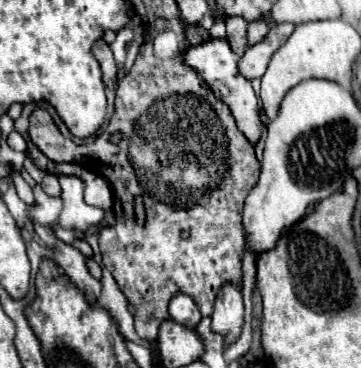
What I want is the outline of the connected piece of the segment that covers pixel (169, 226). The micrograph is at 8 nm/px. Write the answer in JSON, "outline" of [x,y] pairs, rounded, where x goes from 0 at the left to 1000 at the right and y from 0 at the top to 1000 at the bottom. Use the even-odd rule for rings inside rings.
{"outline":[[[485,46],[485,49],[482,49],[482,52],[488,52],[488,57],[482,57],[482,63],[476,63],[476,68],[465,68],[465,73],[471,73],[471,79],[465,79],[465,84],[482,84],[482,90],[488,90],[488,101],[493,101],[493,117],[499,117],[499,139],[493,139],[493,144],[488,144],[488,149],[482,149],[482,155],[471,155],[471,160],[460,160],[460,166],[449,166],[449,160],[438,160],[438,155],[432,155],[432,149],[427,149],[427,133],[421,133],[421,122],[416,122],[416,111],[421,111],[421,106],[416,106],[416,84],[410,84],[410,95],[404,95],[404,101],[410,101],[410,111],[404,111],[404,117],[399,117],[399,122],[393,122],[393,133],[388,133],[388,144],[382,144],[382,155],[377,155],[377,166],[371,166],[371,182],[366,182],[366,188],[360,188],[360,198],[355,198],[355,204],[349,204],[349,209],[343,209],[343,215],[332,215],[332,226],[327,226],[327,242],[321,242],[321,313],[316,313],[316,318],[310,318],[310,323],[305,323],[305,334],[299,334],[299,345],[294,345],[294,356],[288,356],[288,361],[277,361],[277,372],[271,372],[271,383],[266,383],[266,389],[255,389],[255,405],[260,405],[260,394],[266,394],[266,432],[260,432],[260,427],[255,427],[255,432],[249,432],[249,394],[211,394],[211,389],[205,389],[205,383],[199,383],[199,378],[183,378],[183,372],[177,372],[177,367],[172,367],[172,361],[166,361],[166,356],[161,356],[161,345],[155,345],[155,334],[150,334],[150,323],[144,323],[144,318],[139,318],[139,307],[133,307],[133,302],[127,302],[127,296],[100,296],[100,302],[94,302],[94,307],[89,307],[89,318],[83,318],[83,372],[89,372],[89,389],[100,389],[100,399],[111,399],[111,410],[116,410],[116,416],[122,416],[122,421],[127,421],[127,427],[133,427],[133,432],[144,432],[144,438],[150,438],[150,443],[172,443],[172,438],[188,438],[188,443],[216,443],[216,448],[227,448],[227,454],[233,454],[233,459],[244,459],[244,465],[255,465],[255,459],[266,459],[266,470],[277,470],[277,476],[283,476],[283,481],[288,481],[288,486],[299,486],[299,497],[305,497],[305,508],[310,508],[310,514],[316,514],[316,519],[310,519],[310,524],[316,524],[316,557],[310,557],[310,573],[316,573],[316,584],[321,584],[321,611],[316,611],[316,617],[288,617],[288,622],[283,622],[283,628],[277,628],[277,633],[271,633],[271,660],[277,660],[277,682],[283,682],[283,709],[288,709],[288,726],[294,726],[294,731],[299,731],[299,736],[305,736],[305,742],[310,742],[310,747],[316,747],[316,758],[321,758],[321,769],[327,769],[327,780],[332,780],[332,791],[338,791],[338,796],[343,796],[343,802],[349,802],[349,813],[355,813],[355,823],[366,823],[366,834],[371,834],[371,889],[377,889],[377,905],[382,905],[382,910],[388,910],[388,916],[393,916],[393,921],[404,921],[404,927],[432,927],[432,916],[438,916],[438,889],[443,889],[443,878],[449,878],[449,872],[454,872],[454,867],[465,867],[465,823],[471,823],[471,813],[476,813],[476,807],[482,807],[482,802],[488,802],[488,796],[510,796],[510,802],[526,802],[526,807],[532,807],[532,813],[537,813],[537,823],[543,823],[543,829],[548,829],[548,840],[554,840],[554,851],[560,851],[560,861],[582,861],[582,856],[587,856],[587,840],[593,840],[593,818],[598,818],[598,802],[604,802],[604,791],[609,791],[609,785],[615,785],[615,774],[620,774],[620,769],[643,769],[643,774],[648,774],[648,780],[670,780],[670,698],[676,698],[676,666],[681,666],[681,633],[676,633],[676,611],[670,611],[670,563],[676,563],[676,541],[681,541],[681,530],[687,530],[687,524],[693,524],[693,519],[695,519],[695,516],[698,516],[698,514],[701,514],[701,511],[704,511],[704,508],[687,508],[687,519],[659,519],[659,514],[643,514],[643,508],[620,508],[620,486],[632,486],[632,476],[629,476],[629,484],[620,484],[620,481],[626,481],[626,459],[632,459],[632,454],[620,454],[620,399],[626,399],[626,410],[632,410],[632,383],[626,383],[626,378],[620,378],[620,345],[609,345],[609,329],[615,329],[615,318],[620,318],[620,313],[609,313],[609,307],[604,307],[604,302],[615,302],[615,296],[609,296],[609,291],[626,291],[626,285],[620,285],[620,280],[615,280],[615,274],[609,274],[609,269],[598,269],[598,264],[593,264],[593,253],[587,253],[587,247],[582,247],[582,236],[576,236],[576,231],[571,231],[571,226],[565,226],[565,220],[560,220],[560,215],[554,215],[554,209],[548,209],[548,204],[543,204],[543,198],[537,198],[537,193],[532,193],[532,188],[526,188],[526,182],[515,182],[515,177],[510,177],[510,171],[504,171],[504,152],[501,152],[501,147],[504,147],[504,144],[507,144],[507,141],[510,141],[510,133],[515,133],[515,128],[518,128],[518,125],[521,125],[521,114],[518,114],[518,109],[515,109],[515,103],[512,103],[512,92],[510,92],[510,63],[507,63],[507,60],[504,60],[504,57],[501,57],[501,52],[499,52],[499,49],[496,49],[496,46]],[[543,258],[554,258],[554,264],[565,264],[565,269],[576,269],[576,280],[587,280],[587,291],[593,291],[593,302],[598,302],[598,307],[604,307],[604,318],[609,318],[609,323],[598,323],[598,307],[593,307],[593,302],[587,302],[587,291],[582,291],[582,285],[576,285],[576,280],[565,280],[565,274],[560,274],[560,269],[543,269]],[[366,367],[371,367],[371,389],[377,389],[377,399],[371,399],[371,410],[377,410],[377,416],[371,416],[371,421],[360,421],[360,427],[355,427],[355,416],[360,416],[360,410],[355,410],[355,399],[360,399],[360,378],[366,378]]]}

